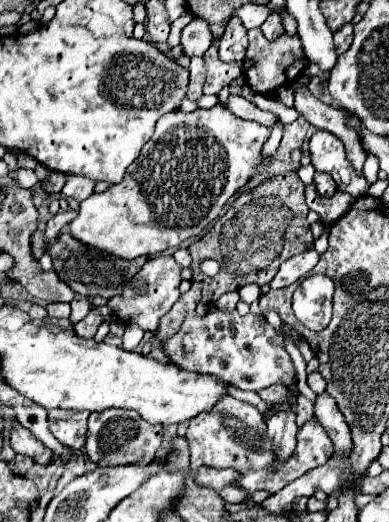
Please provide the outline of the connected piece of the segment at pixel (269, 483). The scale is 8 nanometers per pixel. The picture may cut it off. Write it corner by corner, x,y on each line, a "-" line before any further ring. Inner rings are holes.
224,396
214,406
212,412
200,414
194,420
190,420
186,440
190,444
190,454
192,454
190,468
200,468
200,466
234,468
242,472
242,476
238,478
238,488
246,490
248,494
256,490
266,490
270,494
276,494
278,490
282,490
286,484
300,478
308,470
326,464
334,454
334,446
326,430
316,422
316,418
310,418
298,430
296,450
292,452
292,456
284,462
278,462
274,444
266,438
266,422
262,414
254,406
240,402
232,396

